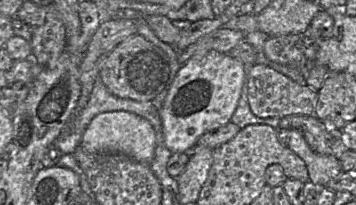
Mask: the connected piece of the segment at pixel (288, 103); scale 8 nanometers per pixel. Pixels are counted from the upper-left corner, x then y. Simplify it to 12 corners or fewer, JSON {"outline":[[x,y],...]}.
{"outline":[[248,67],[260,118],[310,115],[318,92],[273,68]]}

